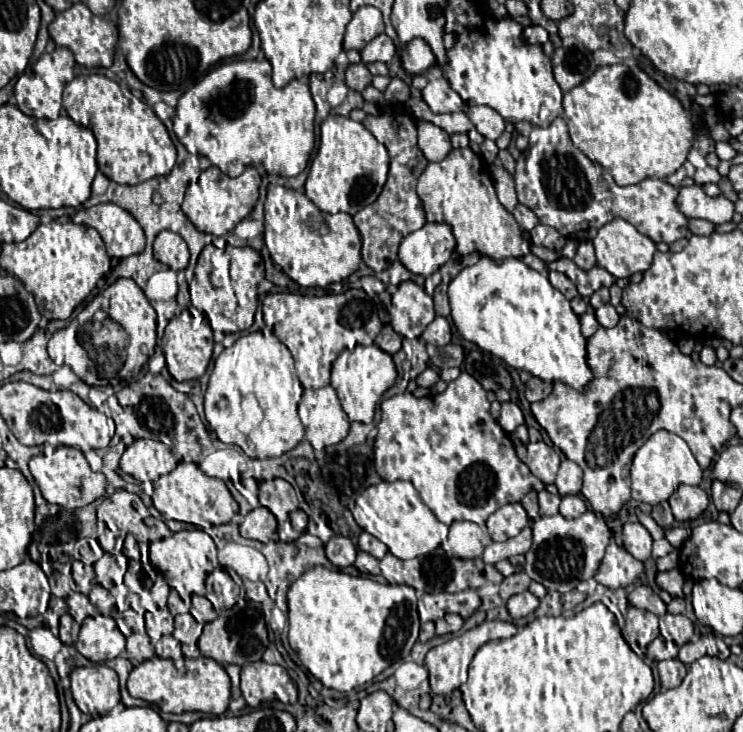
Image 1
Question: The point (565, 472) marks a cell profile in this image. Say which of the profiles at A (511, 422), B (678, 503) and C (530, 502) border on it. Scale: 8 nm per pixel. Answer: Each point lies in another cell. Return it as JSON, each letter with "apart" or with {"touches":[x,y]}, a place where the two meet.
{"A":"apart","B":"apart","C":"apart"}

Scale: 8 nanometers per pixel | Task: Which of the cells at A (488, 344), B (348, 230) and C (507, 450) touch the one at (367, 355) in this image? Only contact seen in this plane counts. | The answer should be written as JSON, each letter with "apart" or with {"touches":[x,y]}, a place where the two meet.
{"A":"apart","B":"apart","C":{"touches":[378,407]}}

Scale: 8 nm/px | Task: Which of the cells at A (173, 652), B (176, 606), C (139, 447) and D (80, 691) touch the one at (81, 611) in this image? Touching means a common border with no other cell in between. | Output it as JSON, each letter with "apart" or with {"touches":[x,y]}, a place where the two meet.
{"A":"apart","B":"apart","C":"apart","D":"apart"}

